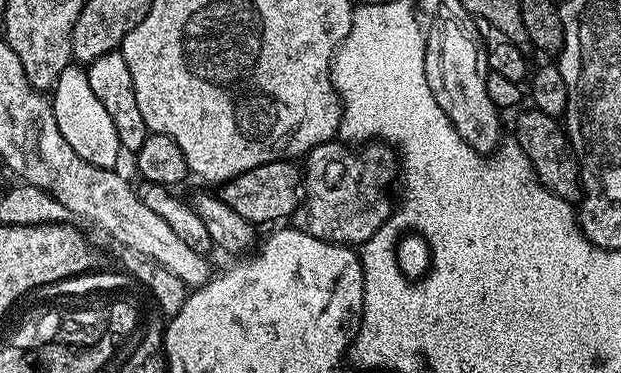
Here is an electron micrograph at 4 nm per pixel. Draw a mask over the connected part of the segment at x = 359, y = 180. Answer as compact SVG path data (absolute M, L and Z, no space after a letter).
M340 140L324 141L322 145L316 145L303 157L303 180L305 183L305 194L301 200L301 205L296 209L291 218L292 224L296 228L301 229L307 235L315 235L315 239L323 239L324 241L334 241L337 245L348 245L350 247L360 247L367 239L371 239L371 235L375 235L375 231L379 231L383 227L383 223L389 221L390 215L395 208L395 201L389 198L389 188L394 188L395 182L399 177L399 158L392 145L384 141L370 141L362 144L360 147L350 147L348 144L342 143Z

